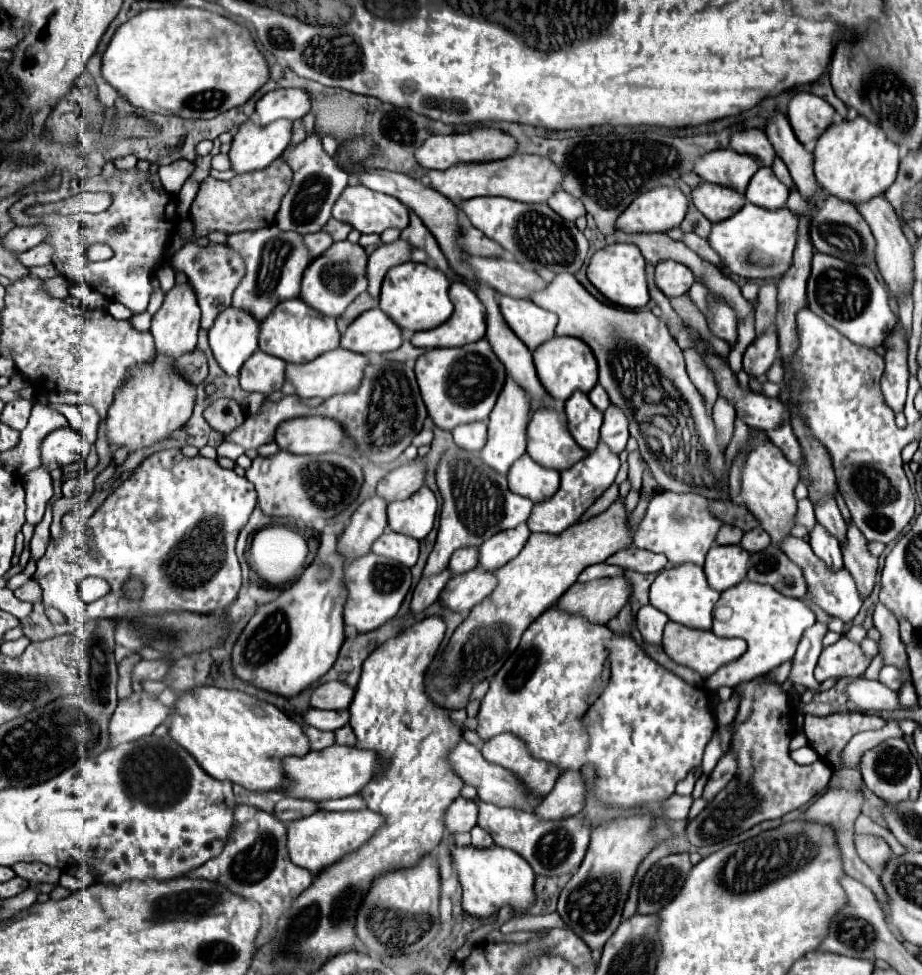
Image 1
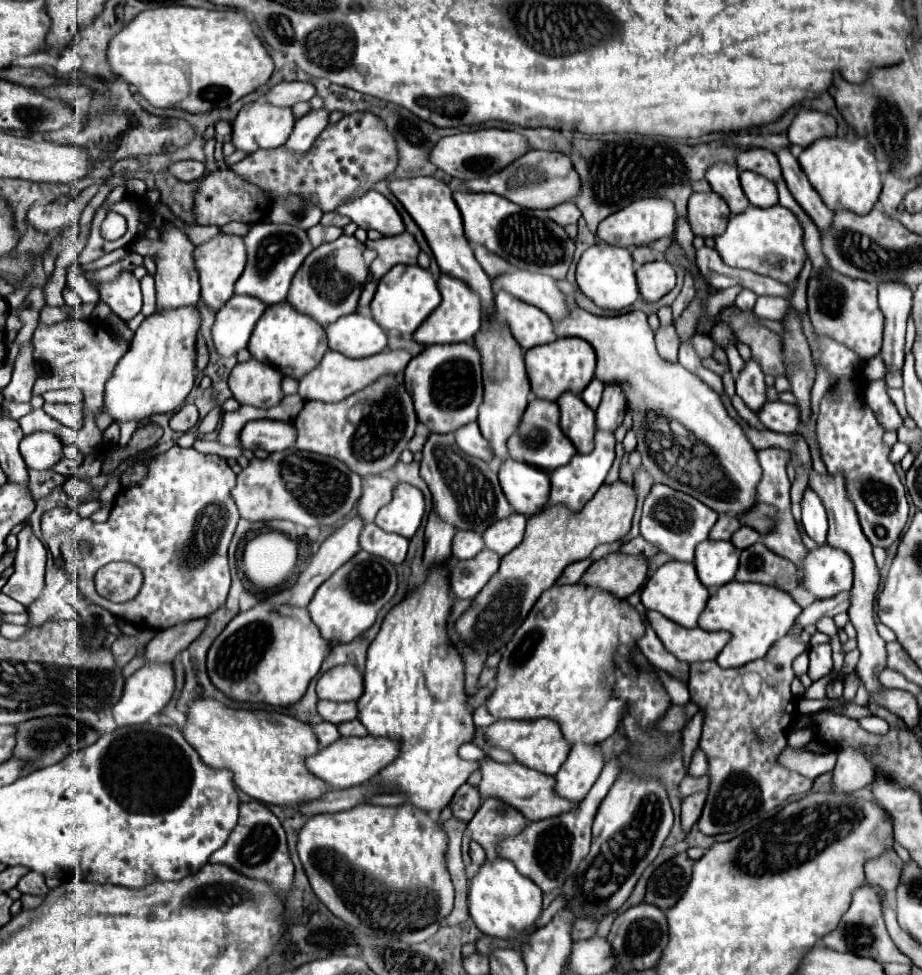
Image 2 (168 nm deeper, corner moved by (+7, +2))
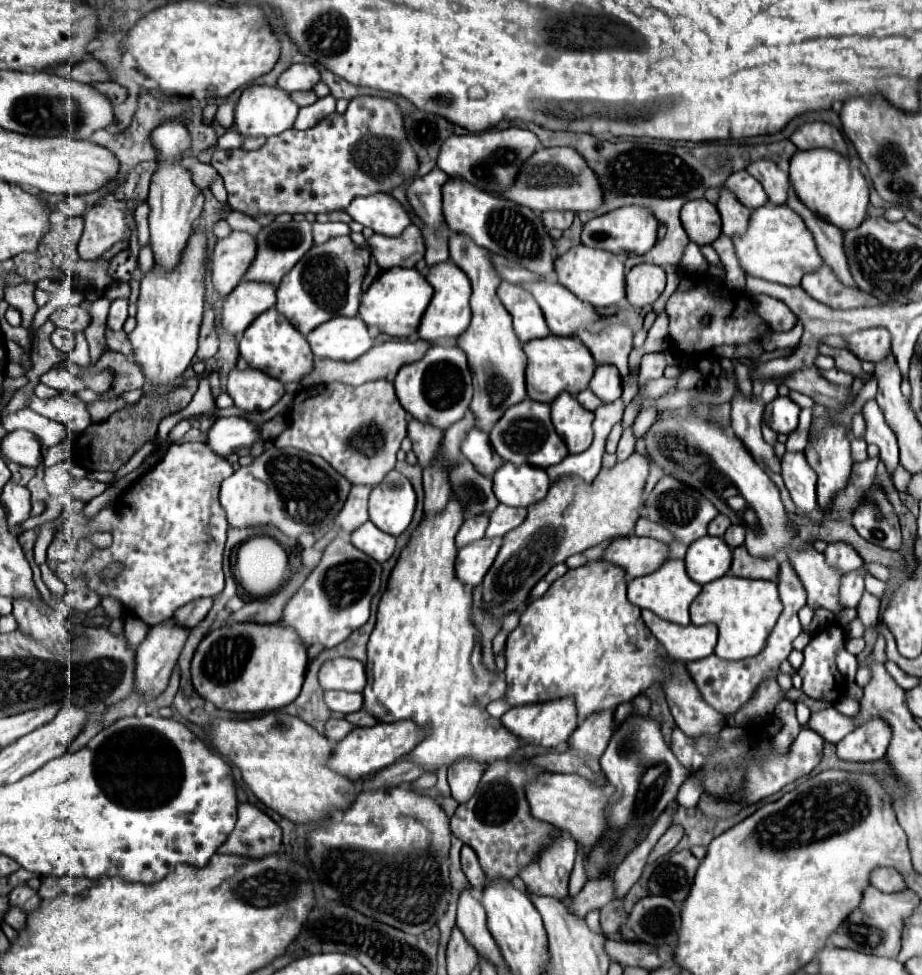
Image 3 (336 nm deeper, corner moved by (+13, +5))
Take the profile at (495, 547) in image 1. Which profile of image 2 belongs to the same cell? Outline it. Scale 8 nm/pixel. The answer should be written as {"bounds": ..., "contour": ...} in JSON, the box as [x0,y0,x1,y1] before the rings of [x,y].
{"bounds":[483,512,527,556],"contour":[[[513,512],[511,516],[507,516],[507,520],[499,520],[491,524],[491,528],[487,528],[483,534],[485,548],[497,552],[499,556],[505,556],[517,544],[521,544],[525,534],[525,522],[527,522],[527,516]]]}

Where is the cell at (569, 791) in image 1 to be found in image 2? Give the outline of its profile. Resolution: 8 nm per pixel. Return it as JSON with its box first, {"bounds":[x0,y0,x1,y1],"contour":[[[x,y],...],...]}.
{"bounds":[555,744,603,802],"contour":[[[575,744],[555,774],[557,794],[571,802],[581,802],[599,778],[603,766],[601,744]]]}

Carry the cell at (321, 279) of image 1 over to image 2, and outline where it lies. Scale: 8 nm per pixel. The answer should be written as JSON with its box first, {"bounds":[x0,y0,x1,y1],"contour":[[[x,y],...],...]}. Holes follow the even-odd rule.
{"bounds":[287,234,369,328],"contour":[[[345,234],[335,242],[321,244],[319,248],[315,248],[301,264],[299,272],[296,272],[289,288],[287,302],[295,306],[297,312],[303,312],[317,320],[323,328],[327,328],[341,316],[353,314],[357,310],[363,284],[369,280],[369,266],[363,260],[363,250],[365,246],[361,242]],[[317,296],[325,302],[325,306],[317,306]]]}

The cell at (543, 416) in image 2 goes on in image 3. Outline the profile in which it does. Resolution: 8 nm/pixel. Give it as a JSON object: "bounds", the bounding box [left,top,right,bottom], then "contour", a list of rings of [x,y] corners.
{"bounds":[489,399,569,469],"contour":[[[525,399],[517,405],[509,407],[505,411],[505,415],[501,417],[501,421],[497,421],[497,425],[491,429],[489,437],[491,437],[491,445],[497,451],[497,455],[503,461],[509,461],[515,465],[519,465],[519,453],[525,455],[529,465],[535,465],[541,469],[557,465],[569,455],[565,441],[561,441],[561,437],[553,429],[553,423],[549,417],[549,405],[537,403],[533,399]]]}

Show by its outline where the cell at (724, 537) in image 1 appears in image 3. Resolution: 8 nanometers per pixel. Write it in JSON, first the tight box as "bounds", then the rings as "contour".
{"bounds":[709,515,731,537],"contour":[[[717,515],[717,517],[711,521],[711,529],[709,529],[709,535],[717,535],[717,537],[721,537],[729,525],[731,525],[729,517],[725,517],[725,515]]]}

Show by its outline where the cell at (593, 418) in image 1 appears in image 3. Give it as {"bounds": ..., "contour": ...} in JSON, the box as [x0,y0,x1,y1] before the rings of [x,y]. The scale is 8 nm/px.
{"bounds":[551,393,593,453],"contour":[[[561,393],[551,403],[551,421],[565,441],[569,453],[581,453],[585,451],[593,441],[593,413],[579,405],[575,397],[569,393]]]}

